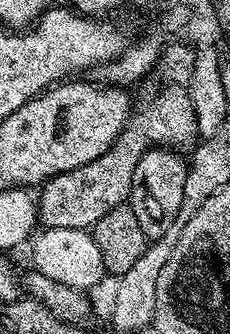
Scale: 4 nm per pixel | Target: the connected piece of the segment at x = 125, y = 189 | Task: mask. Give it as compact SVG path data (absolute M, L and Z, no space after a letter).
M188 43L181 44L162 49L152 72L139 82L140 90L134 93L132 113L110 151L86 163L86 167L66 171L44 182L38 193L38 221L41 226L91 230L106 211L114 211L114 207L129 200L138 159L142 159L148 149L163 147L188 151L197 144L199 127L188 94L196 50Z

